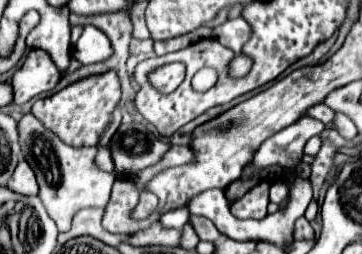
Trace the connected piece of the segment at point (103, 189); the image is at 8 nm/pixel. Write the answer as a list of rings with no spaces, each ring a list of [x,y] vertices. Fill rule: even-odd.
[[[24,114],[18,122],[18,134],[20,134],[20,148],[24,154],[24,160],[30,164],[38,178],[40,186],[40,200],[46,206],[48,216],[58,224],[60,232],[66,232],[70,228],[72,216],[80,208],[104,208],[110,200],[110,190],[114,184],[114,176],[108,172],[102,172],[94,164],[96,146],[68,146],[54,132],[48,132],[44,124],[34,114]]]

